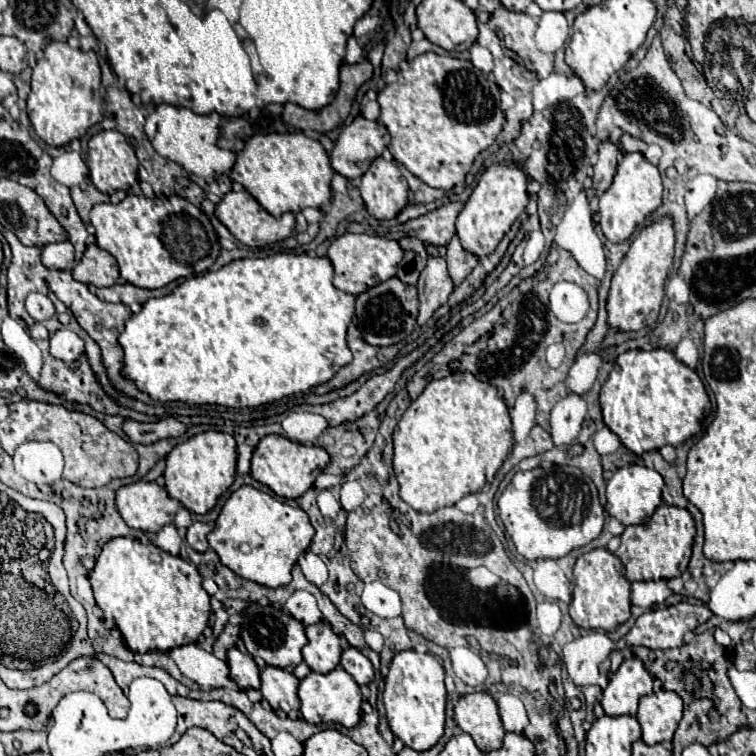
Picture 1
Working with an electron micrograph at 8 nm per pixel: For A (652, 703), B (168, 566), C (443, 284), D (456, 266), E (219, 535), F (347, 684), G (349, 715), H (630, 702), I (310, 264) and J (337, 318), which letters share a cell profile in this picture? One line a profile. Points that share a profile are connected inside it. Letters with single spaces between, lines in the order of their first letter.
A
B
C
D
E
F G
H
I J

